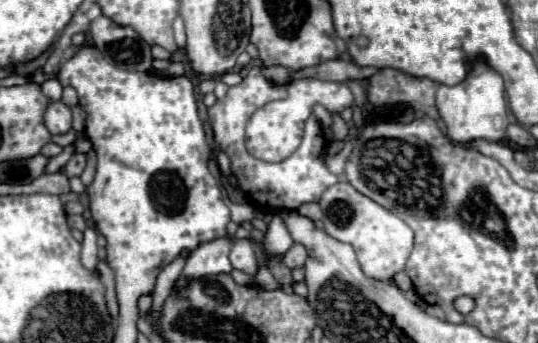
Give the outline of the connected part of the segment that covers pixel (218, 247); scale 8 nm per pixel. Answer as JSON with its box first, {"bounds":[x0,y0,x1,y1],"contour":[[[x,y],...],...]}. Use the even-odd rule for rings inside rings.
{"bounds":[177,236,233,288],"contour":[[[221,236],[211,242],[201,244],[197,250],[191,252],[179,280],[177,288],[185,286],[187,278],[197,278],[197,276],[209,276],[209,274],[219,274],[219,272],[231,272],[229,264],[229,252],[233,246],[231,236]]]}

